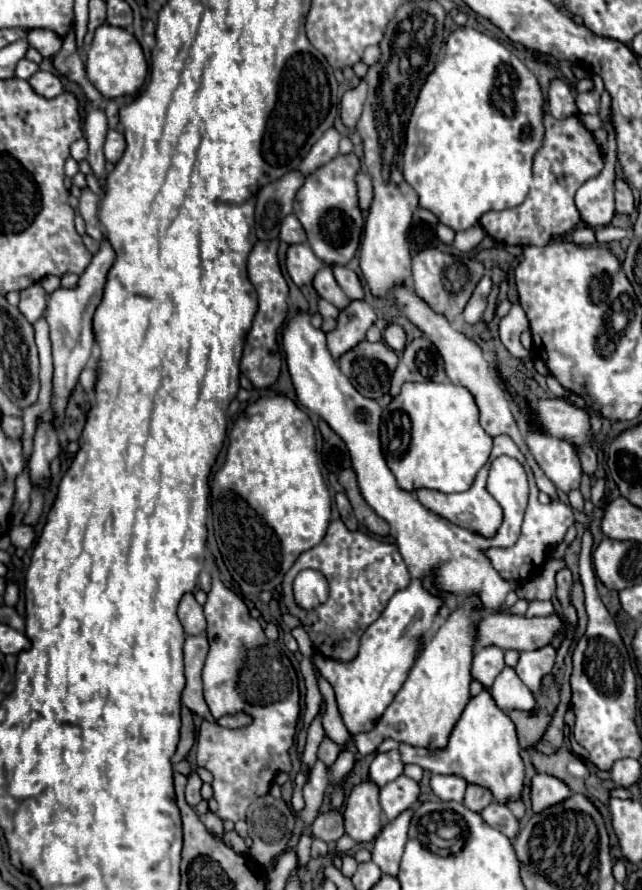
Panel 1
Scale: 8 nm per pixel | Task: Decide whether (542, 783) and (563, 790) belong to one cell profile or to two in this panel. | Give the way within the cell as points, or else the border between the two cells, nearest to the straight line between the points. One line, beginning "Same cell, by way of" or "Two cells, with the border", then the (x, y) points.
Same cell, by way of (554, 786)

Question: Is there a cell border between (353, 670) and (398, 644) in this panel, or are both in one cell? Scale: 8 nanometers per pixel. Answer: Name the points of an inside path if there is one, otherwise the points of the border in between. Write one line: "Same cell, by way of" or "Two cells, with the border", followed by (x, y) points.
Same cell, by way of (377, 664)

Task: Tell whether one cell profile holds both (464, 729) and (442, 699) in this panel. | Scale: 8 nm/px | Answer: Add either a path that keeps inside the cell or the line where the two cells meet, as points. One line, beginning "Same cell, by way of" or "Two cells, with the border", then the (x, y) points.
Two cells, with the border (400, 743), (426, 748), (430, 751), (443, 750), (443, 748), (447, 747), (451, 732), (459, 718), (461, 718), (461, 714), (469, 703), (470, 698)

